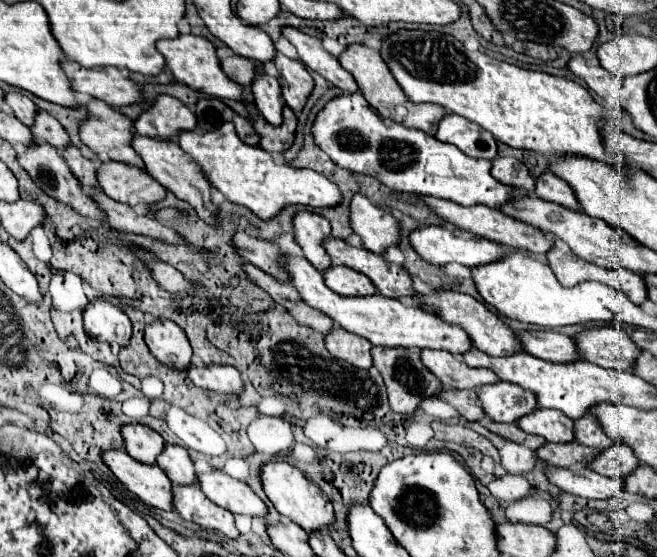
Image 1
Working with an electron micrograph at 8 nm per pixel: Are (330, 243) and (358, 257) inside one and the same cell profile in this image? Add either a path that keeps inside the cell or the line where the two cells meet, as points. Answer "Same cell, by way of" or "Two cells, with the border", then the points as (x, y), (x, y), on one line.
Same cell, by way of (342, 253)

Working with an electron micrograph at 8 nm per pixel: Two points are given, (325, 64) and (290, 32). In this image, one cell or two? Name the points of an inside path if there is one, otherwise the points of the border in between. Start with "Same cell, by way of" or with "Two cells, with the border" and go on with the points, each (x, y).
Same cell, by way of (324, 61), (311, 55)

